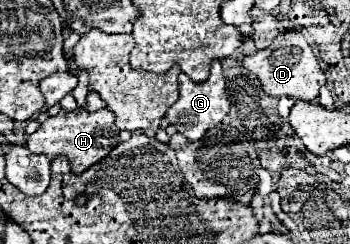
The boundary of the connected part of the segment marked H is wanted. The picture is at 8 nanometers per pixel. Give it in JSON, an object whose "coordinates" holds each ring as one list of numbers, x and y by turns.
{"coordinates":[[78,107,76,111,60,111,54,117,48,117,38,131,28,135,28,149,32,153,44,153,50,159,56,155,64,155,70,161,70,171,72,173,82,173,100,159,104,159,118,143,118,127,114,125,114,113,110,109,100,109,94,113,88,113,86,109]]}

